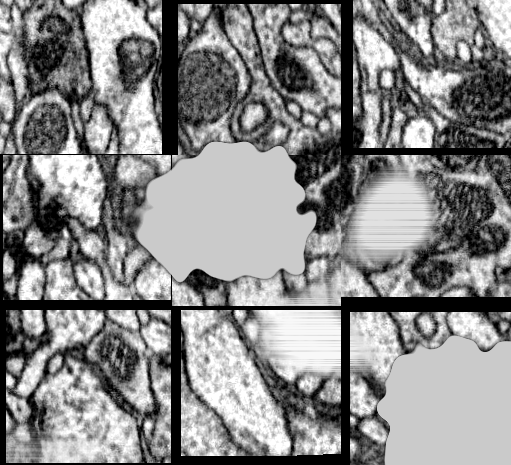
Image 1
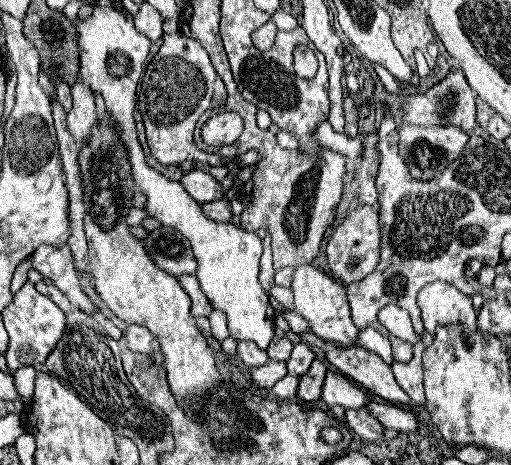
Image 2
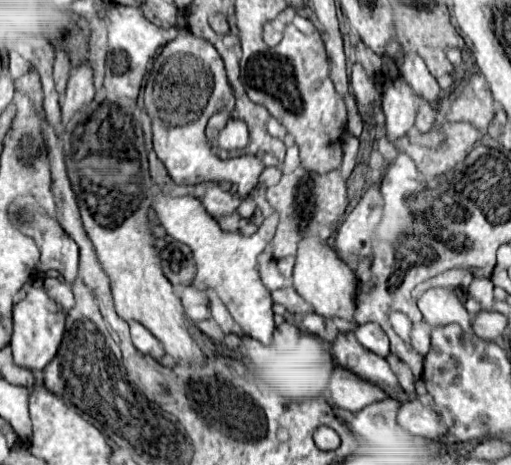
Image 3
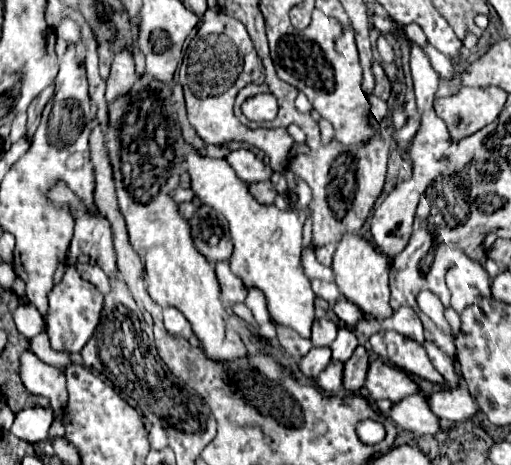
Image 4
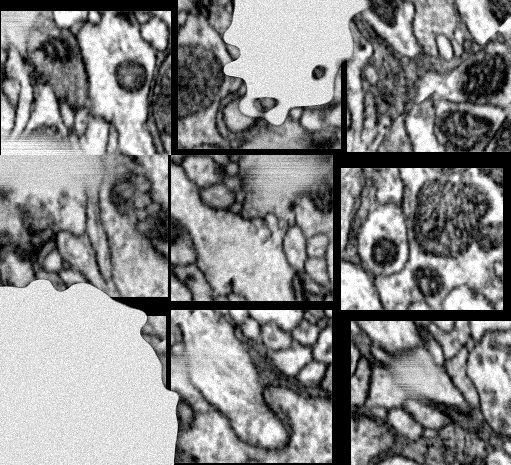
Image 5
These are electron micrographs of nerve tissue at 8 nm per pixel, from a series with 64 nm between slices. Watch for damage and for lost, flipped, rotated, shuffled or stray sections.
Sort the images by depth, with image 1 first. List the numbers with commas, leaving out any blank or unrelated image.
1, 5, 2, 4, 3

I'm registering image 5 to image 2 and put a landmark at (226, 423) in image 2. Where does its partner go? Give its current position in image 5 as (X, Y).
(257, 409)

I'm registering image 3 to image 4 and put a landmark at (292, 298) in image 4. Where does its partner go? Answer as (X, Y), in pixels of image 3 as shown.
(250, 309)

